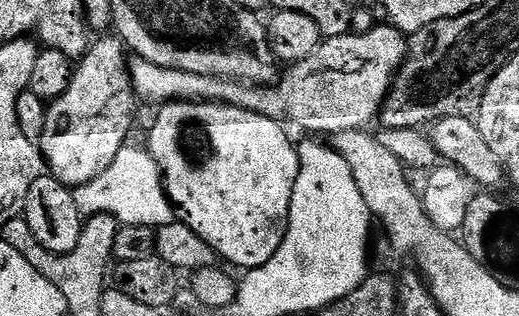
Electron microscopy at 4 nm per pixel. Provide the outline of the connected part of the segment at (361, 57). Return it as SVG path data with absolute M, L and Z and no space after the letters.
M375 26L367 32L331 36L323 39L308 58L289 65L272 84L246 84L219 76L188 74L156 66L156 62L129 61L130 84L139 101L151 100L154 106L175 100L192 100L208 104L227 104L276 120L283 126L295 124L306 134L333 134L344 130L365 129L381 113L390 85L402 61L406 59L407 37L393 26Z

